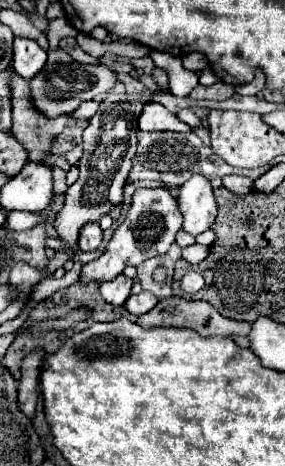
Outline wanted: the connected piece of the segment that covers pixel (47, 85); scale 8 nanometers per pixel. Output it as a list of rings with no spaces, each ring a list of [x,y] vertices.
[[[49,48],[47,54],[49,54],[49,58],[47,58],[47,64],[45,64],[43,72],[39,72],[31,80],[33,104],[35,104],[37,110],[41,110],[47,116],[57,116],[57,114],[73,112],[83,100],[93,100],[97,94],[109,92],[115,86],[115,82],[117,82],[115,72],[109,70],[107,66],[79,64],[63,48],[57,48],[57,50]]]

